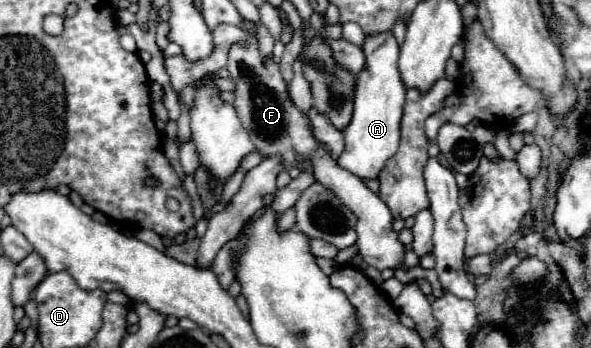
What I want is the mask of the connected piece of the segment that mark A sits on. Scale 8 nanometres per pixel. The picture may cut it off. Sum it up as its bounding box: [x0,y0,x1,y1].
[337,33,407,179]

